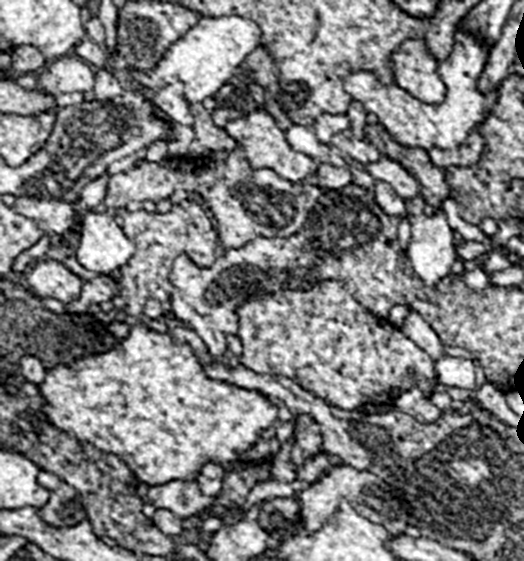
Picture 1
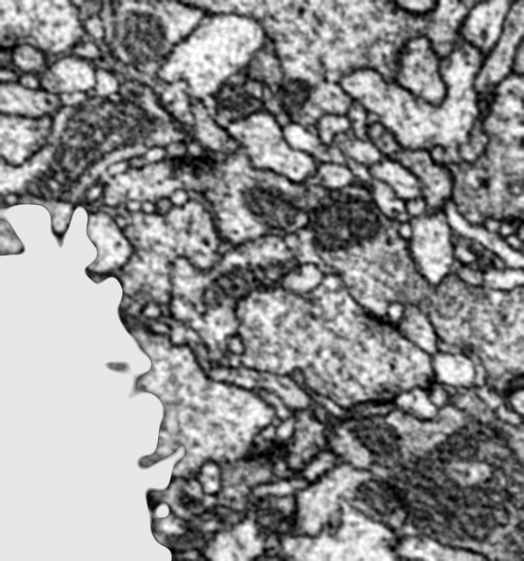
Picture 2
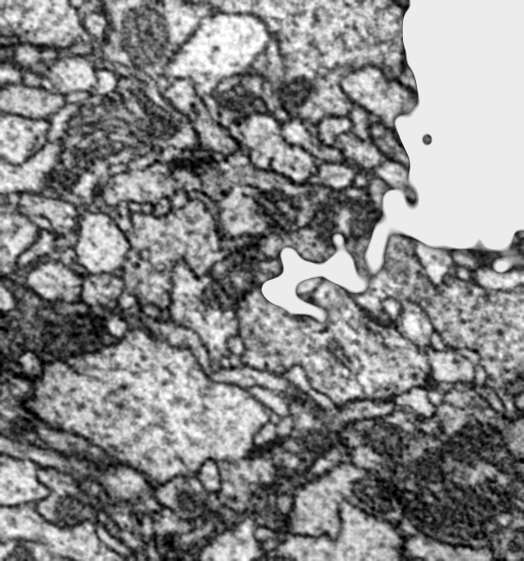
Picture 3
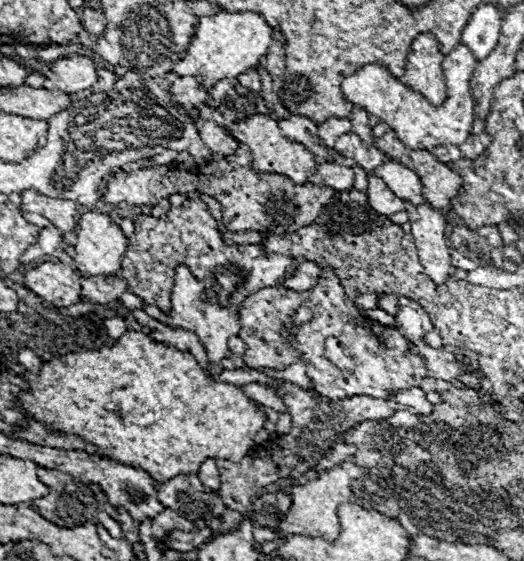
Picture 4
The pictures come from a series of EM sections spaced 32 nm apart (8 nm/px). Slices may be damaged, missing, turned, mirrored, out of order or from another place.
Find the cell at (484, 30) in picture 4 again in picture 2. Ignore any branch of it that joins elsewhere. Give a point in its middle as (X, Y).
(483, 27)

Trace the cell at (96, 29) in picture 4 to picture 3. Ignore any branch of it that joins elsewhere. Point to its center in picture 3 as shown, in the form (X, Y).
(94, 22)

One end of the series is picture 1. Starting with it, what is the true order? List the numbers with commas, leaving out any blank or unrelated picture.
1, 2, 3, 4

